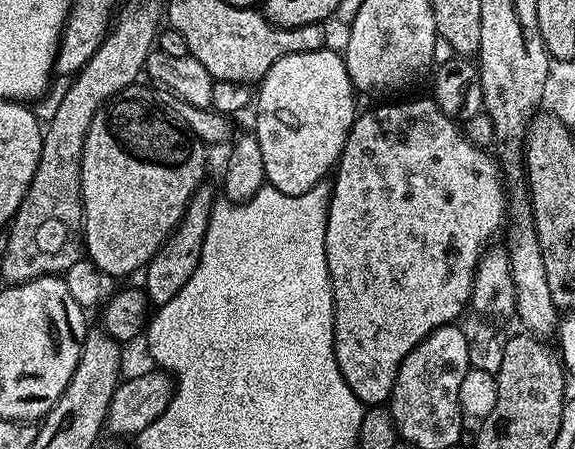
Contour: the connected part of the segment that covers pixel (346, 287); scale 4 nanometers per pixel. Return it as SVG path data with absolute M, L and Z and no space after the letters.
M431 96L416 97L413 101L396 101L393 105L380 105L377 109L366 110L365 113L363 110L352 124L346 147L334 170L336 182L331 182L328 198L326 259L328 274L332 280L332 298L336 304L336 362L346 383L350 383L350 391L354 391L354 395L358 395L358 399L368 407L385 404L391 398L400 364L416 345L421 345L438 327L453 324L457 320L456 316L463 309L469 308L472 284L476 279L476 266L480 263L482 251L489 248L488 240L499 231L500 224L504 221L504 212L508 209L499 163L456 125L459 124L442 112Z

